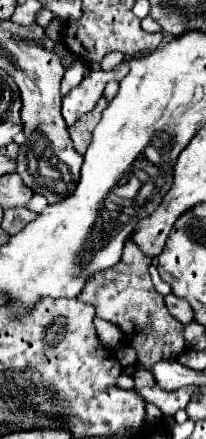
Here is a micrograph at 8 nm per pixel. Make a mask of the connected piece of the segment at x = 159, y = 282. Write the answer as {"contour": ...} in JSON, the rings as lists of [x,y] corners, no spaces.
{"contour":[[[151,265],[149,267],[149,272],[157,292],[159,292],[163,296],[166,296],[172,292],[170,285],[161,279],[159,272],[154,265]]]}

